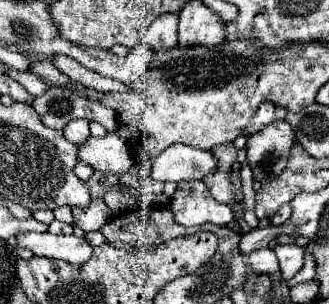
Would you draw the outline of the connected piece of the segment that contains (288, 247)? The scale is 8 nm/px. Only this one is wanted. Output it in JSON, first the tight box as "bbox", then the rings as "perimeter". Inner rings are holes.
{"bbox":[276,244,304,280],"perimeter":[[[278,244],[276,256],[280,260],[284,280],[290,280],[296,272],[300,272],[300,268],[304,264],[304,248],[300,248],[296,244]]]}

